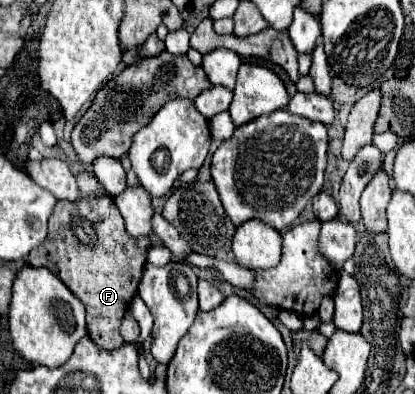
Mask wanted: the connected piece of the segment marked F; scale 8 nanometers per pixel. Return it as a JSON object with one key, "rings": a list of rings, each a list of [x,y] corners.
{"rings":[[[109,196],[79,198],[75,202],[59,200],[51,214],[47,240],[29,254],[29,264],[51,268],[83,302],[89,338],[103,350],[117,350],[125,344],[119,326],[137,294],[147,248],[149,238],[127,236],[123,216]]]}

